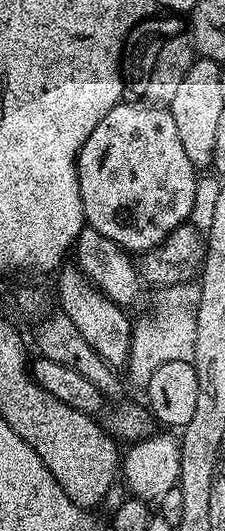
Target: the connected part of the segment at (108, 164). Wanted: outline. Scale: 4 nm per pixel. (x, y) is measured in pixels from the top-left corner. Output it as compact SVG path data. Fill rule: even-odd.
M127 101L117 103L114 109L110 109L110 113L106 113L106 117L102 117L102 121L98 121L98 129L94 129L94 133L90 133L90 137L82 145L80 158L76 161L76 174L80 176L80 196L84 206L85 224L100 233L102 237L106 237L118 244L120 248L128 253L133 253L132 251L147 253L157 250L172 231L191 220L196 197L196 184L198 182L198 168L192 164L190 157L186 157L186 149L182 149L182 140L178 138L178 125L174 125L171 110L164 105L143 106L138 107L134 103L127 103Z

